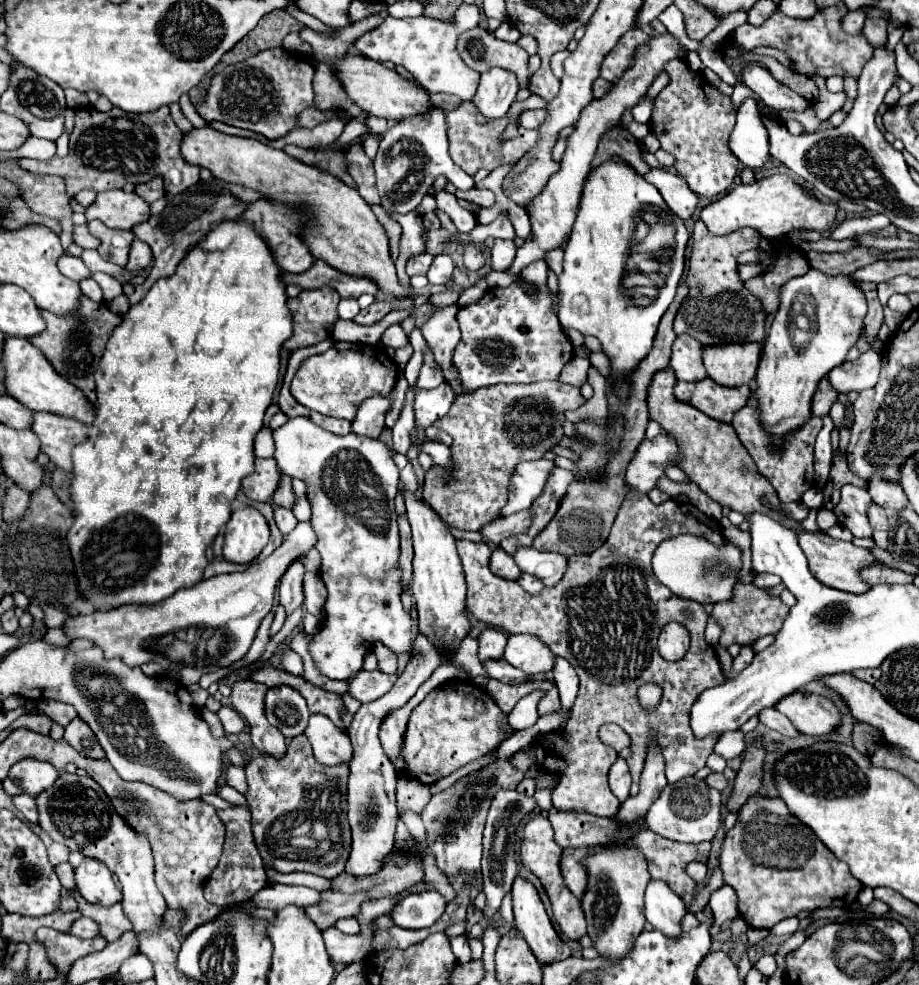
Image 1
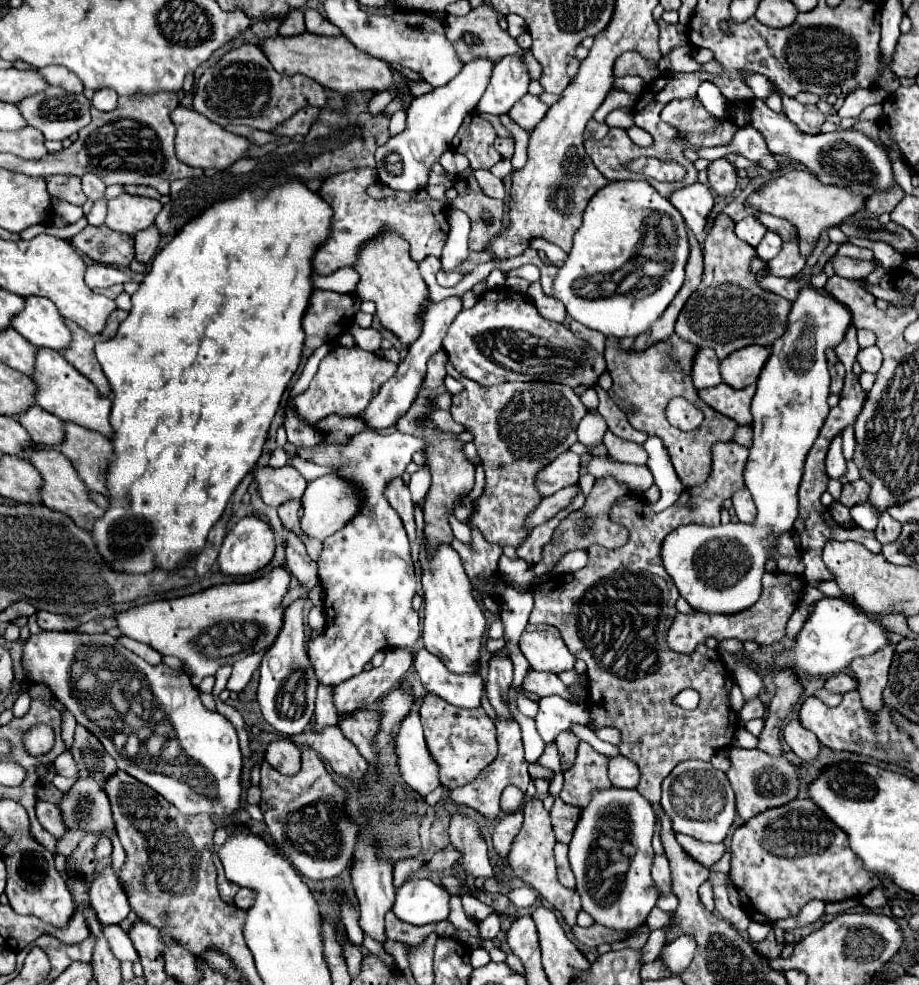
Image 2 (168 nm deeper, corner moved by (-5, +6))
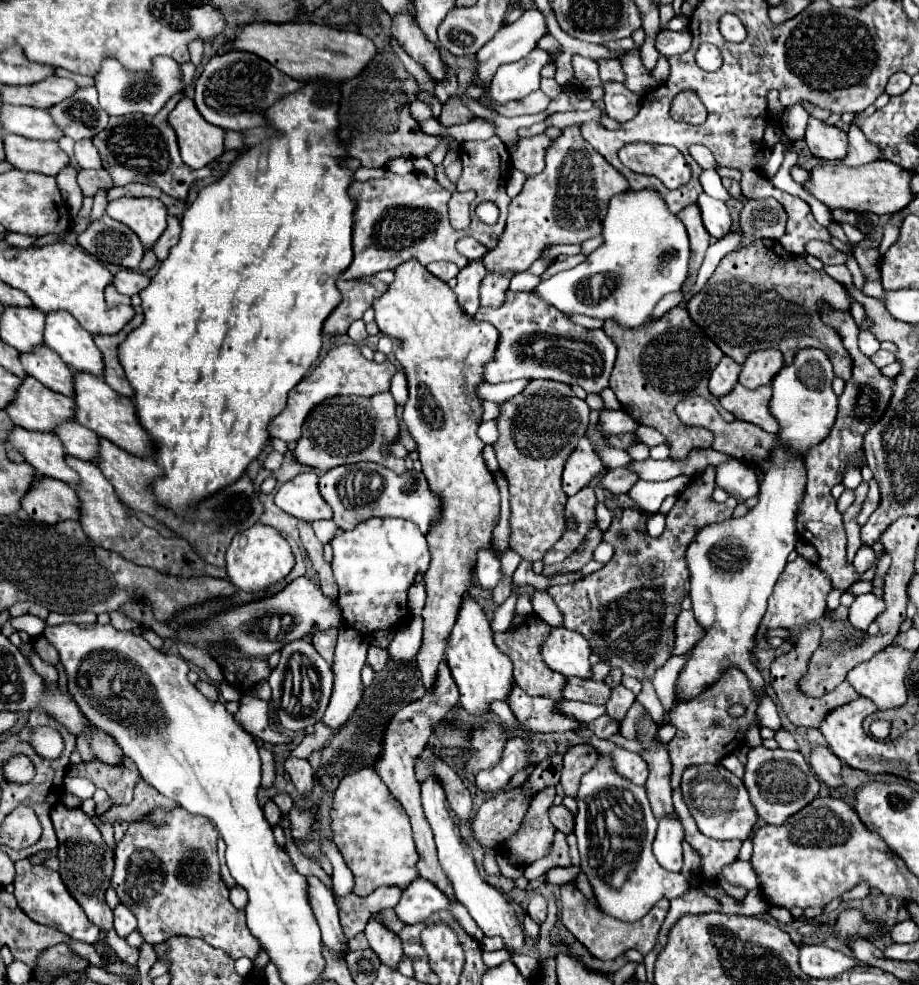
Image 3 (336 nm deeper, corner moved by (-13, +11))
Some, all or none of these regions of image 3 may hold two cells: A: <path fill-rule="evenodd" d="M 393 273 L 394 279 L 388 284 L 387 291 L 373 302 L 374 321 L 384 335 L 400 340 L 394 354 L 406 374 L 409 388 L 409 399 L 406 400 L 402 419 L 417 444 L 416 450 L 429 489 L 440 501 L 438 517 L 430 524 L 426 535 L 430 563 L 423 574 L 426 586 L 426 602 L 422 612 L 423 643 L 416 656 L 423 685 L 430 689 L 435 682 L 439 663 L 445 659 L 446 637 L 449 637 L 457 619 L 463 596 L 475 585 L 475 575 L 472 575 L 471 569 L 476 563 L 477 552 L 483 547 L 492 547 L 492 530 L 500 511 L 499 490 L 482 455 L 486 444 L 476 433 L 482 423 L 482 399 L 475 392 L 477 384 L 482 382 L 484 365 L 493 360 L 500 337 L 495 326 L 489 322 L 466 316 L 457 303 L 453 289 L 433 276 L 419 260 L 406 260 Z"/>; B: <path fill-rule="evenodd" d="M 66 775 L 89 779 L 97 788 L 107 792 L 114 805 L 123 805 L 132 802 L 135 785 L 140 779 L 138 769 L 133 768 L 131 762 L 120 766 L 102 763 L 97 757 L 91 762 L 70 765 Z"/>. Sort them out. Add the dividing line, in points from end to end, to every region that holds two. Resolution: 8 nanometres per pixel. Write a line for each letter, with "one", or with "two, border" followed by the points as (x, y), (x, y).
A: one
B: one

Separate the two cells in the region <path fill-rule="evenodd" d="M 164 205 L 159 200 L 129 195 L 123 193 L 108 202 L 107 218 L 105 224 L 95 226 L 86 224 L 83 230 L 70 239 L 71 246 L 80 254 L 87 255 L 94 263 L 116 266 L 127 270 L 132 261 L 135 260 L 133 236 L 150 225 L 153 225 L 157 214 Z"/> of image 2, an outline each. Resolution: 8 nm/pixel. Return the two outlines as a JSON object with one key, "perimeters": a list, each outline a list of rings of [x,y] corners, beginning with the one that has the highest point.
{"perimeters":[[[[123,193],[108,202],[104,225],[118,233],[135,236],[154,224],[163,206],[159,200]]],[[[86,224],[70,239],[71,246],[87,255],[94,263],[116,266],[127,270],[135,260],[133,236],[118,233],[107,225]]]]}

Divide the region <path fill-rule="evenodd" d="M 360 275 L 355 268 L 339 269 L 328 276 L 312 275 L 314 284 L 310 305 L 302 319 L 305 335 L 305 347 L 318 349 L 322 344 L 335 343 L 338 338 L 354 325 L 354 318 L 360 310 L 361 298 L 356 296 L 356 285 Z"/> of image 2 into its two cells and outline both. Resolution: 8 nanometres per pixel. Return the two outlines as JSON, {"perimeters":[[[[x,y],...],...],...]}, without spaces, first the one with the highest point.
{"perimeters":[[[[355,268],[339,269],[328,276],[312,275],[314,289],[336,291],[342,294],[354,294],[360,275]]],[[[314,289],[310,305],[302,319],[305,347],[318,349],[322,344],[335,343],[354,325],[362,300],[356,294]]]]}

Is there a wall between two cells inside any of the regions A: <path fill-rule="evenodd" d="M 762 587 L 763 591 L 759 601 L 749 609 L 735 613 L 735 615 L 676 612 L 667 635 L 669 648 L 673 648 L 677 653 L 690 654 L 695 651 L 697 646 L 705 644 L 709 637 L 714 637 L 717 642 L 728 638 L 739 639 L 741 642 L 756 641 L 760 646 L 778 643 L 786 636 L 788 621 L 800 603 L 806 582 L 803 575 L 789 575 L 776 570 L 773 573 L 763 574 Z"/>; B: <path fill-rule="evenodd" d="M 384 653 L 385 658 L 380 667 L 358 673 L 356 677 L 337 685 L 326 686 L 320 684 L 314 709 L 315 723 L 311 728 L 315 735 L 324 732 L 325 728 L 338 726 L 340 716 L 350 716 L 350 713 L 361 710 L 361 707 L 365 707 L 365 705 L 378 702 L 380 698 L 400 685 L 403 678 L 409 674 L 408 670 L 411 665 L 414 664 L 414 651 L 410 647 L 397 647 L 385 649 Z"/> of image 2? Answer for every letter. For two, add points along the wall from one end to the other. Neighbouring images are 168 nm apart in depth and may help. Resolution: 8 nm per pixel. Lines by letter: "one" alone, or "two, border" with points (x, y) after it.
A: one
B: two, border (330, 686), (330, 703), (339, 716)

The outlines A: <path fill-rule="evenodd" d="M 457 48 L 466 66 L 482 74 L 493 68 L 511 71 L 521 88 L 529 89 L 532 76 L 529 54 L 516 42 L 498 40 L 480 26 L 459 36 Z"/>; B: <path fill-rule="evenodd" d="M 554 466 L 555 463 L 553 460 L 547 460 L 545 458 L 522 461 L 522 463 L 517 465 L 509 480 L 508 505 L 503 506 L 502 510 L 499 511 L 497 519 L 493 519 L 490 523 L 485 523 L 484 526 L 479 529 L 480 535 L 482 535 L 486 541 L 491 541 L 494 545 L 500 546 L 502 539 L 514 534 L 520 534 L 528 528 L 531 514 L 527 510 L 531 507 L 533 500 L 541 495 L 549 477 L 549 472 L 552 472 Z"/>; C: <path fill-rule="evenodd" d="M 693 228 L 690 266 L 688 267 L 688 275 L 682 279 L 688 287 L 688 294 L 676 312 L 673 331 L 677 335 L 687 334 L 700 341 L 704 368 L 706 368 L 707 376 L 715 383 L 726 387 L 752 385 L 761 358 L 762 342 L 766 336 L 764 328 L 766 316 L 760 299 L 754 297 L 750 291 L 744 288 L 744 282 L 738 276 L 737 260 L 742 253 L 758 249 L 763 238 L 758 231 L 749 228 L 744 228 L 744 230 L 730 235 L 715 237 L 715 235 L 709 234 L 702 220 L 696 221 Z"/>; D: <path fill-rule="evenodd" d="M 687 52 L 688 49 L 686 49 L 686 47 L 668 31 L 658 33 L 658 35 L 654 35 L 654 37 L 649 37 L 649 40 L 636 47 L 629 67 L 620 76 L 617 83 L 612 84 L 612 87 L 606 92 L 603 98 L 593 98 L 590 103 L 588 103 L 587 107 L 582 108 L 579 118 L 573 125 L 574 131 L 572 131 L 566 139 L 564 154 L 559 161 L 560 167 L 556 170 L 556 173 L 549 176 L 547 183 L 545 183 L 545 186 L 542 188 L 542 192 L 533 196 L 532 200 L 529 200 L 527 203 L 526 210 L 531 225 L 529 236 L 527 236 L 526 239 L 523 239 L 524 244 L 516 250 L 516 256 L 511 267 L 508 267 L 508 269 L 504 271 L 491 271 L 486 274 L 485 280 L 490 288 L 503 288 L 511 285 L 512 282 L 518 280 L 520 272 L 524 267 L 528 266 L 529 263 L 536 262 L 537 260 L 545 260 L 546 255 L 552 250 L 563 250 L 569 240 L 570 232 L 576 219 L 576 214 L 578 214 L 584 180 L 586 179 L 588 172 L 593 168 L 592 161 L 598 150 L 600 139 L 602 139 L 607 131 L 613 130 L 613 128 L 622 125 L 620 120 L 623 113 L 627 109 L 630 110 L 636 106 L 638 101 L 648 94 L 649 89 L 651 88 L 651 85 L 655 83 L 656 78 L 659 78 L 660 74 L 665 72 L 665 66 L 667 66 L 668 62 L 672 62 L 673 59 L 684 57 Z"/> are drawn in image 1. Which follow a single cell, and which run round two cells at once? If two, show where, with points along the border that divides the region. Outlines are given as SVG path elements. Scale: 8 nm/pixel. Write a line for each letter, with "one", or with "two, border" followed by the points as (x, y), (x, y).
A: one
B: two, border (526, 510), (520, 510), (498, 518)
C: two, border (761, 343), (756, 341), (724, 342), (704, 344), (702, 346)
D: one

